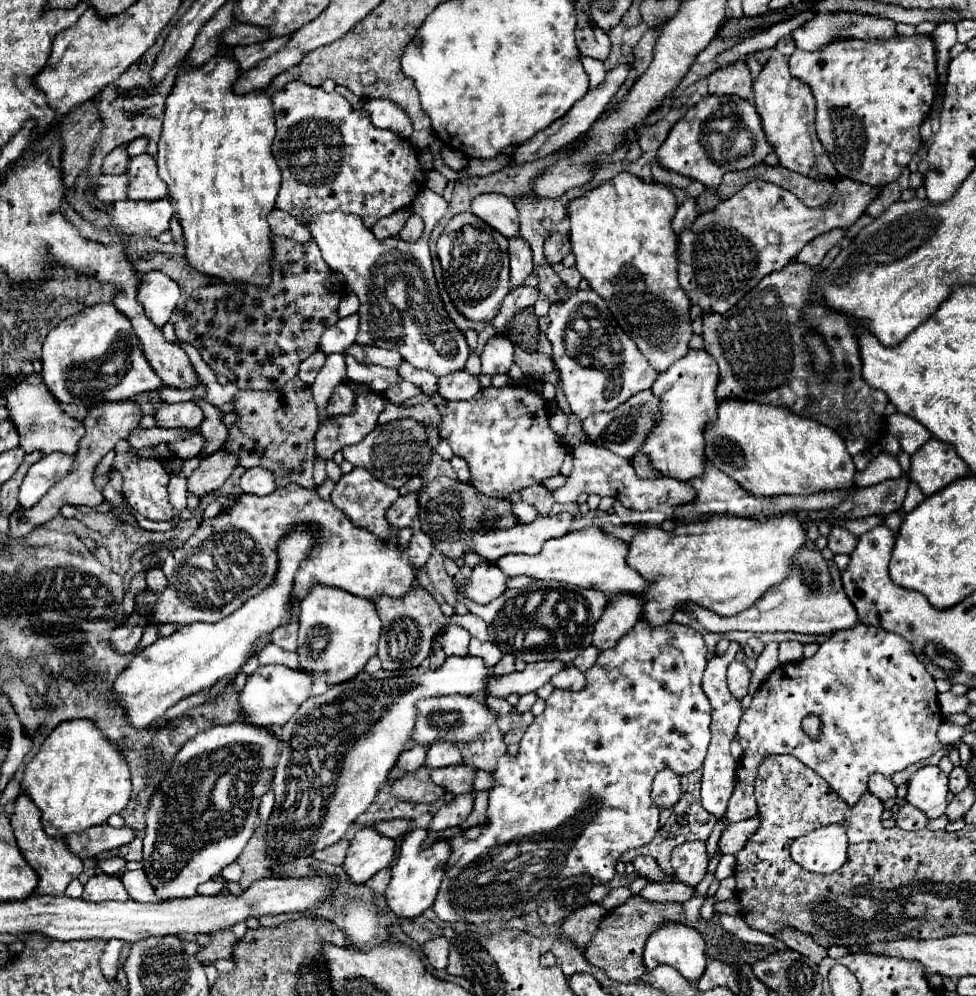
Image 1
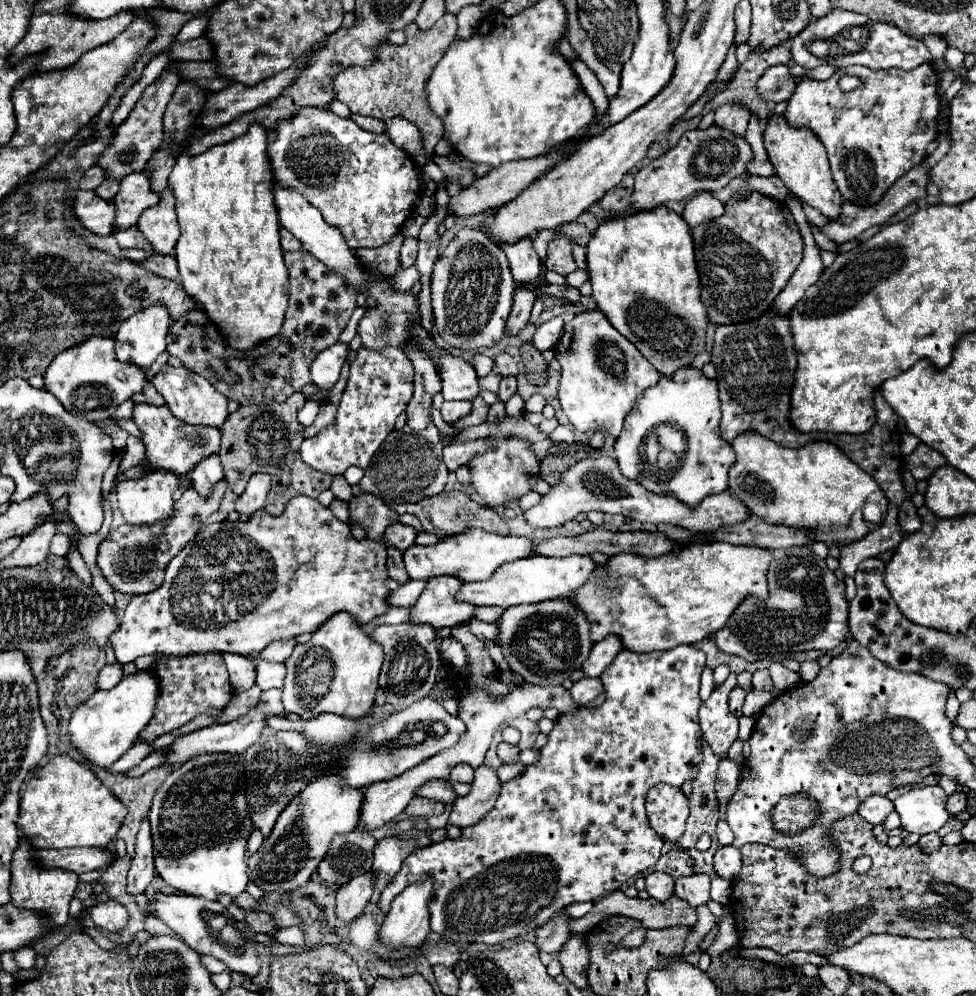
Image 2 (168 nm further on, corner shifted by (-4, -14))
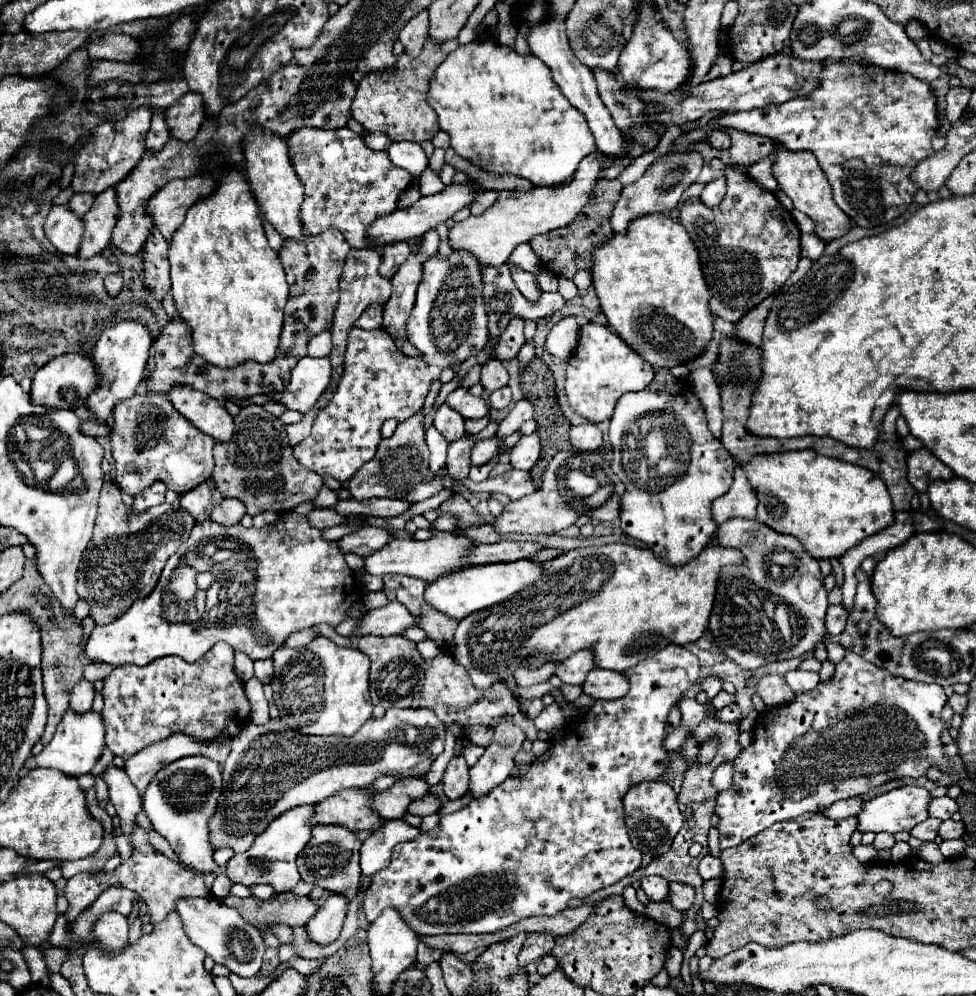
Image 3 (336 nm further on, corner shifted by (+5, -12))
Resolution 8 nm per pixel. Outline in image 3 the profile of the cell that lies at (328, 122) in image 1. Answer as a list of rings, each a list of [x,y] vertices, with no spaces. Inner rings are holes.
[[[301,128],[295,130],[285,138],[289,146],[289,158],[293,162],[295,174],[305,186],[305,200],[301,204],[301,218],[305,224],[305,230],[309,236],[321,234],[321,230],[341,230],[345,240],[351,248],[365,248],[369,246],[367,230],[369,226],[381,218],[381,214],[391,214],[397,210],[399,194],[411,184],[411,174],[399,166],[395,166],[387,154],[387,150],[371,150],[365,146],[363,138],[349,130],[349,128],[337,128],[337,130],[317,130],[317,128]]]

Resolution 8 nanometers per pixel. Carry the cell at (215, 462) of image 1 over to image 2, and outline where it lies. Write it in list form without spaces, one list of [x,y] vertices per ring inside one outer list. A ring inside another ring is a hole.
[[[220,480],[214,488],[214,494],[210,500],[202,500],[192,488],[184,490],[182,498],[174,504],[174,512],[168,516],[164,522],[162,530],[156,530],[156,524],[152,526],[132,526],[132,524],[122,524],[116,530],[108,532],[100,546],[98,546],[98,556],[96,556],[96,566],[106,578],[106,582],[122,592],[122,594],[148,594],[156,588],[162,586],[164,582],[164,570],[168,562],[190,542],[200,530],[200,522],[208,518],[218,506],[226,490],[226,482]]]

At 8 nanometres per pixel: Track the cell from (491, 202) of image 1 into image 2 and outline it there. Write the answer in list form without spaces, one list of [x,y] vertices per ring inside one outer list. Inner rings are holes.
[[[520,240],[518,244],[500,246],[510,262],[510,270],[516,282],[536,282],[540,278],[540,260],[532,248],[532,240]]]

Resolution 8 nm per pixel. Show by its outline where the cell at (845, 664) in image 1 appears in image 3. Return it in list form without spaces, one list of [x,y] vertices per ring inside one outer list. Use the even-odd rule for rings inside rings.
[[[845,650],[843,660],[835,664],[831,680],[819,682],[817,688],[809,692],[795,694],[789,704],[759,714],[751,746],[733,762],[733,786],[717,796],[715,812],[719,816],[721,848],[739,846],[777,822],[797,818],[805,812],[821,812],[825,806],[831,806],[831,802],[863,796],[889,780],[921,778],[929,768],[949,772],[951,758],[945,754],[941,742],[941,734],[947,730],[941,720],[945,702],[943,686],[891,676],[859,654]]]

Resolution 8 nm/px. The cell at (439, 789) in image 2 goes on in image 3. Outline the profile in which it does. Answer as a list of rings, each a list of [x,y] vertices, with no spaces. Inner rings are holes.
[[[411,776],[401,778],[389,790],[375,794],[373,808],[385,820],[395,820],[395,818],[401,818],[405,814],[409,802],[423,798],[425,794],[429,794],[429,784],[423,778],[411,778]]]

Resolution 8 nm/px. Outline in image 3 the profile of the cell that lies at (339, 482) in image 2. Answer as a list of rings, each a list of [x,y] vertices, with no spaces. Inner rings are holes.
[[[323,486],[323,488],[319,490],[317,498],[315,498],[315,504],[317,504],[319,508],[333,508],[337,502],[339,502],[337,490],[331,490],[331,488],[327,488],[327,486]]]

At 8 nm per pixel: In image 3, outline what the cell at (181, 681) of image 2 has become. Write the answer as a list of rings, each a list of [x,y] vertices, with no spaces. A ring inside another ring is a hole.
[[[221,642],[197,662],[165,656],[157,658],[157,662],[149,662],[149,666],[125,664],[115,668],[103,686],[107,748],[127,760],[173,732],[185,732],[195,740],[217,738],[223,730],[235,736],[249,716],[249,702],[241,680],[233,672],[233,654],[233,648]]]

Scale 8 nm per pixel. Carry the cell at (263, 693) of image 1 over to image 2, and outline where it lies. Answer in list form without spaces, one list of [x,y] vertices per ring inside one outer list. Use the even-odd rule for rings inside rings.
[[[264,692],[260,704],[250,710],[246,716],[238,718],[238,720],[232,720],[228,724],[212,724],[212,726],[206,726],[206,728],[200,728],[196,732],[190,732],[190,734],[184,734],[180,738],[176,738],[170,746],[168,746],[168,752],[166,752],[166,760],[164,764],[170,764],[170,766],[176,766],[176,764],[184,764],[186,760],[194,758],[194,756],[200,756],[200,754],[216,754],[216,752],[228,752],[228,754],[244,754],[260,736],[260,730],[266,726],[266,720],[264,716],[266,714],[282,714],[282,702],[280,698],[276,696],[276,692]]]

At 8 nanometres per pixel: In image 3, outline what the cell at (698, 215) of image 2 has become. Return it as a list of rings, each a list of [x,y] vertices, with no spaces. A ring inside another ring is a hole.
[[[725,176],[709,182],[709,184],[703,188],[703,192],[701,192],[699,198],[701,198],[701,202],[703,202],[705,206],[715,208],[715,206],[721,204],[723,196],[725,196]]]

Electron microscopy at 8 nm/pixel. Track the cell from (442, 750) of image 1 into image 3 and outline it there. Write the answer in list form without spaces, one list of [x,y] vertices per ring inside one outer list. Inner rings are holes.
[[[455,756],[449,760],[447,770],[443,774],[443,792],[447,794],[449,800],[461,798],[467,794],[469,788],[469,774],[467,774],[469,766],[465,764],[465,760],[461,756]]]

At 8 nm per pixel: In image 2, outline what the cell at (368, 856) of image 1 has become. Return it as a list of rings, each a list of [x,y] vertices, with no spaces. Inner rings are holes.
[[[366,872],[362,876],[350,878],[346,884],[342,884],[336,892],[336,916],[340,922],[350,924],[354,918],[358,918],[366,904],[370,902],[370,896],[374,892],[374,874]]]

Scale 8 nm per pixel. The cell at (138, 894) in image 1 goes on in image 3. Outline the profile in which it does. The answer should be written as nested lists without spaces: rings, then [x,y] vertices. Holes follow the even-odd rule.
[[[205,896],[205,898],[177,900],[175,912],[179,914],[179,918],[183,922],[183,930],[185,930],[187,938],[195,946],[205,950],[205,954],[211,956],[217,964],[229,968],[229,972],[239,974],[243,978],[255,976],[259,972],[263,952],[265,952],[265,942],[261,938],[261,930],[257,930],[255,926],[249,926],[249,922],[245,922],[241,918],[241,914],[237,914],[237,910],[225,906],[215,896],[213,898]]]

